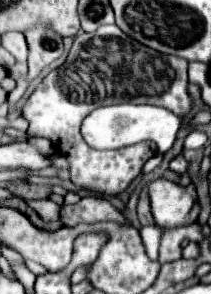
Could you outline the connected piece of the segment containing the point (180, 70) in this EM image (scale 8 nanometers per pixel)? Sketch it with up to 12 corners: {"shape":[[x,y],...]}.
{"shape":[[116,25],[80,31],[24,105],[70,179],[122,193],[154,143],[92,149],[88,111],[192,111],[188,61]]}

